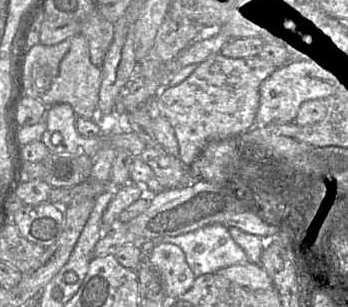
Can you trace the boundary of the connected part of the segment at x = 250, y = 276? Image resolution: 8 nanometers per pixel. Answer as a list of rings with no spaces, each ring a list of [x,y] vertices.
[[[260,264],[233,265],[216,272],[231,282],[250,290],[273,288],[273,282]]]

